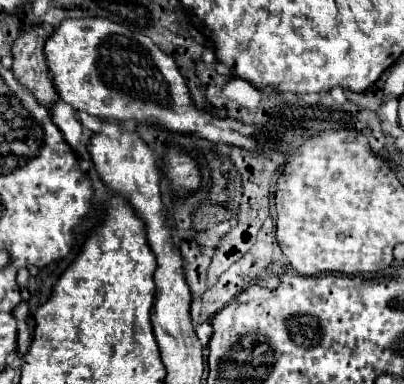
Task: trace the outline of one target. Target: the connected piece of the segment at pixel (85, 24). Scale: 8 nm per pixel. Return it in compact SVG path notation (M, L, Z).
M67 18L45 42L45 58L59 98L79 112L103 120L155 122L171 132L193 132L209 142L225 142L253 150L253 126L233 118L213 118L193 106L177 64L145 34L133 32L107 18Z

